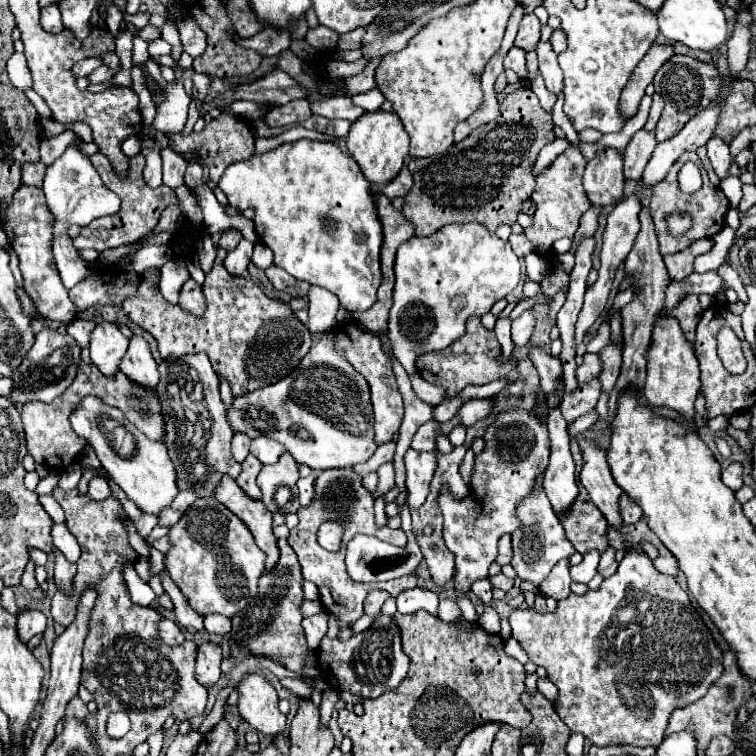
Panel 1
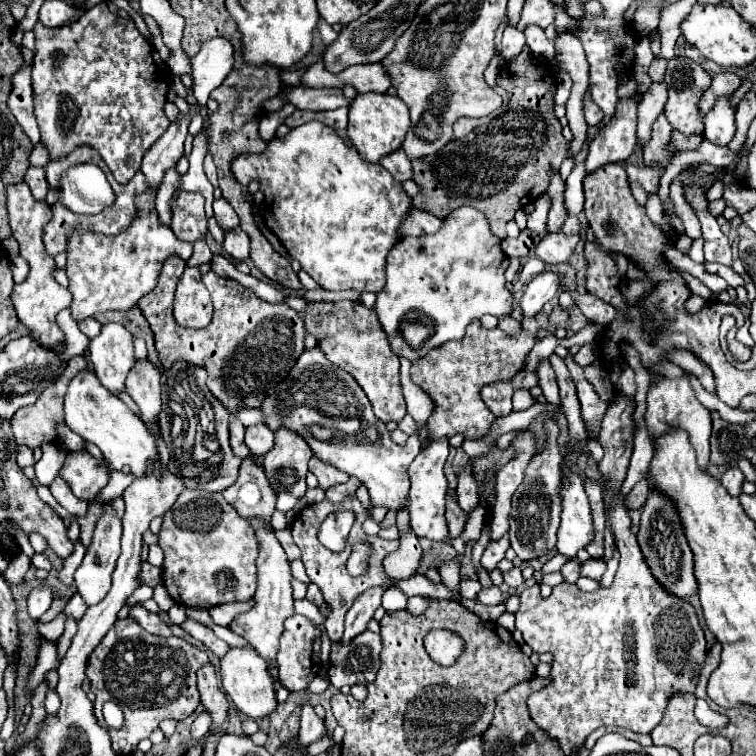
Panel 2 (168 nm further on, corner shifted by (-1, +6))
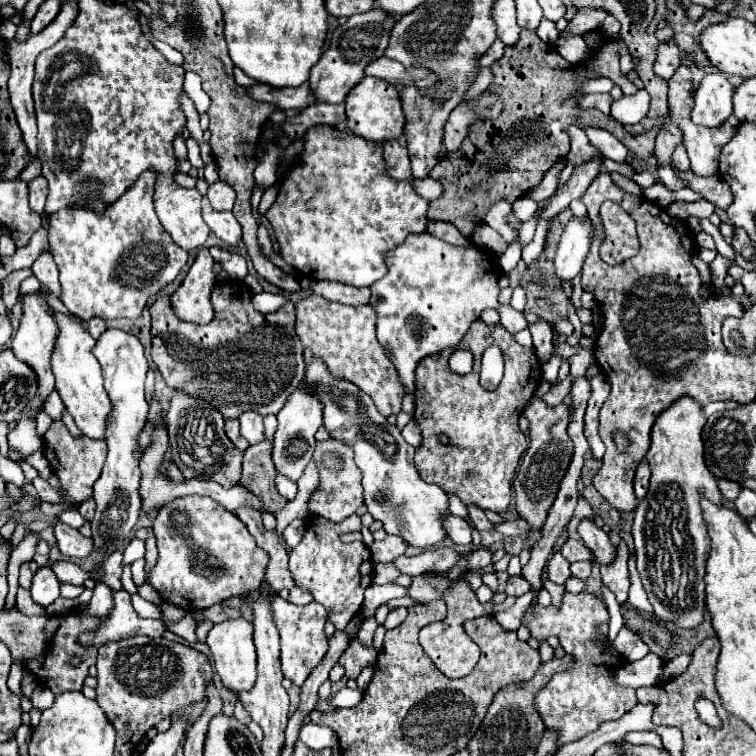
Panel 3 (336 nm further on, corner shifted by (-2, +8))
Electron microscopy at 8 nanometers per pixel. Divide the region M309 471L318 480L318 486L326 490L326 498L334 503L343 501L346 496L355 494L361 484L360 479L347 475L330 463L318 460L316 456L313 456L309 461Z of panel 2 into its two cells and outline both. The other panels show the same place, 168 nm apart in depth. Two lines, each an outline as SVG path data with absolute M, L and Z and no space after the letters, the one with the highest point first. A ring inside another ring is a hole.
M313 456L309 461L309 471L315 475L318 486L323 490L328 490L333 485L347 483L348 479L351 479L351 476L344 473L344 471L338 470L330 463L318 460L316 456Z
M351 476L351 479L348 479L347 483L333 485L333 487L328 488L325 491L325 496L328 500L338 503L339 501L343 501L346 496L355 494L360 484L360 479Z

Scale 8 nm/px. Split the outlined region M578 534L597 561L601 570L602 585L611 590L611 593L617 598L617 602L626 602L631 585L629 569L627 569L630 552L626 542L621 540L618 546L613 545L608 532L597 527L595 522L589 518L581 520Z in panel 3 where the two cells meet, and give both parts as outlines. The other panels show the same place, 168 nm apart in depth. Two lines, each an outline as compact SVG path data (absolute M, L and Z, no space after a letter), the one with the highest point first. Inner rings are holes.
M592 519L581 520L578 526L578 534L581 540L592 551L598 566L606 566L615 560L618 554L618 546L611 543L608 532L597 527Z
M621 540L615 560L609 565L599 566L602 585L609 588L617 598L617 602L620 603L627 601L631 585L629 583L629 569L627 569L630 552L627 548L626 542Z

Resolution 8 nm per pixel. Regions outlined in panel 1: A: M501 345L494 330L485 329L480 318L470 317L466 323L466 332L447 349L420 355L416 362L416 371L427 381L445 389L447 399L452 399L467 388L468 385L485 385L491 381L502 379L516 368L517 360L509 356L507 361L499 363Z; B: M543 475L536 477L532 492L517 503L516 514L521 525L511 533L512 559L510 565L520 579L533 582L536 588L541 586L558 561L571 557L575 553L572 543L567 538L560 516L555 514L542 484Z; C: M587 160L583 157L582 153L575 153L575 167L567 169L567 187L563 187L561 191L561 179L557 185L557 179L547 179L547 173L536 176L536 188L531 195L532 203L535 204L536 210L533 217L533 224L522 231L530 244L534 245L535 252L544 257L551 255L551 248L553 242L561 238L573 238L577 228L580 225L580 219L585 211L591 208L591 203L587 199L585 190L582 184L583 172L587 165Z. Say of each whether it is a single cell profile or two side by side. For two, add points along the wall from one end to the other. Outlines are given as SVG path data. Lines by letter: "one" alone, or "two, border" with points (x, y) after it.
A: one
B: one
C: one

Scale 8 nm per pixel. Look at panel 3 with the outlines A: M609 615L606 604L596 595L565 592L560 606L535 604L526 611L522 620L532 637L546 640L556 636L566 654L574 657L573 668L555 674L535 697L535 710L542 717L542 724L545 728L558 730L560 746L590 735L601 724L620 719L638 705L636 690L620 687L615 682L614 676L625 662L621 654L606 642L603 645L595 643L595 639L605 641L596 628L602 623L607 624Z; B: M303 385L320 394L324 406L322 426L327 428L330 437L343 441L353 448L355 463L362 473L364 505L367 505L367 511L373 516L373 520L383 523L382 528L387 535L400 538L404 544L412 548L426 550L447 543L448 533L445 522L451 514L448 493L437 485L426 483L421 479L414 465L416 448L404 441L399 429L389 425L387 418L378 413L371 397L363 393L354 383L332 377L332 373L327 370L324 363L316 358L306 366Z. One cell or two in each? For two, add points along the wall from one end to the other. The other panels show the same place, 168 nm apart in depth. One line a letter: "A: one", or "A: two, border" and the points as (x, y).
A: one
B: one

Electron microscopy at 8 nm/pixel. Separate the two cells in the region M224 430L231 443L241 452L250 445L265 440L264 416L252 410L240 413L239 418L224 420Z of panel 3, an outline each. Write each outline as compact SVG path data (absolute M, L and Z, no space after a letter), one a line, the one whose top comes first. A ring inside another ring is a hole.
M249 410L245 411L245 413L240 413L239 423L240 433L250 445L255 445L265 440L264 416L261 416L259 412Z
M239 418L224 420L224 430L227 437L231 440L231 443L239 449L241 452L245 452L249 448L247 439L243 438L240 433Z

